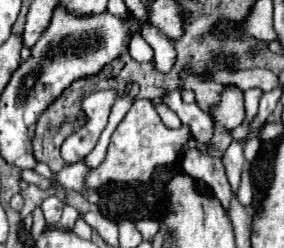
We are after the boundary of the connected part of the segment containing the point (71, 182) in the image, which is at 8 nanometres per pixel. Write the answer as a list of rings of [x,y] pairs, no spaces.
[[[37,163],[35,173],[47,177],[49,181],[59,181],[63,187],[73,189],[73,191],[83,191],[85,187],[85,177],[89,175],[91,167],[85,167],[85,163],[75,163],[75,165],[67,165],[63,171],[53,173],[45,163]]]

